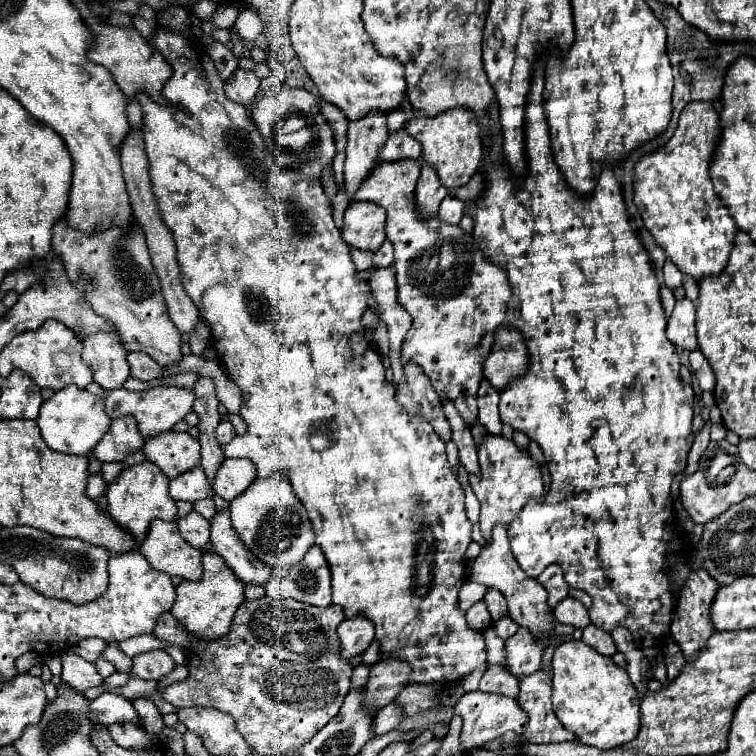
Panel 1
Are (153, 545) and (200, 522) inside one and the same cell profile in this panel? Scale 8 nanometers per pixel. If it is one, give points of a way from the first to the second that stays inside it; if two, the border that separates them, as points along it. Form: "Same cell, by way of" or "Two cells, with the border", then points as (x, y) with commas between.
Two cells, with the border (176, 521), (178, 530), (184, 537), (184, 540), (190, 546), (201, 549)

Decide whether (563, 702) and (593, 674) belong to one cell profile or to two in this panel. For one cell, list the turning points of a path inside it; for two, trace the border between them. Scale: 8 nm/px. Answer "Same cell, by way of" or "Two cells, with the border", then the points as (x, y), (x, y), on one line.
Same cell, by way of (575, 693)

